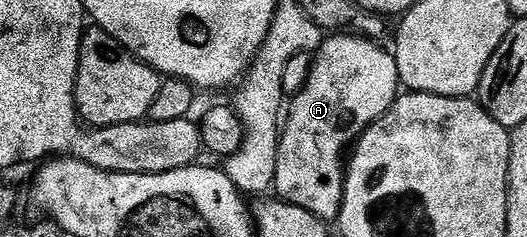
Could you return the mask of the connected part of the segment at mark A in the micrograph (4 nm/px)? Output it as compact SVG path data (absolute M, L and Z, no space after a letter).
M336 32L325 37L323 44L315 51L306 84L293 95L289 112L287 109L280 135L273 189L275 193L280 193L277 195L283 201L306 208L306 212L315 218L339 219L340 205L344 199L346 153L399 97L401 85L395 55L379 46L377 41L351 32Z

